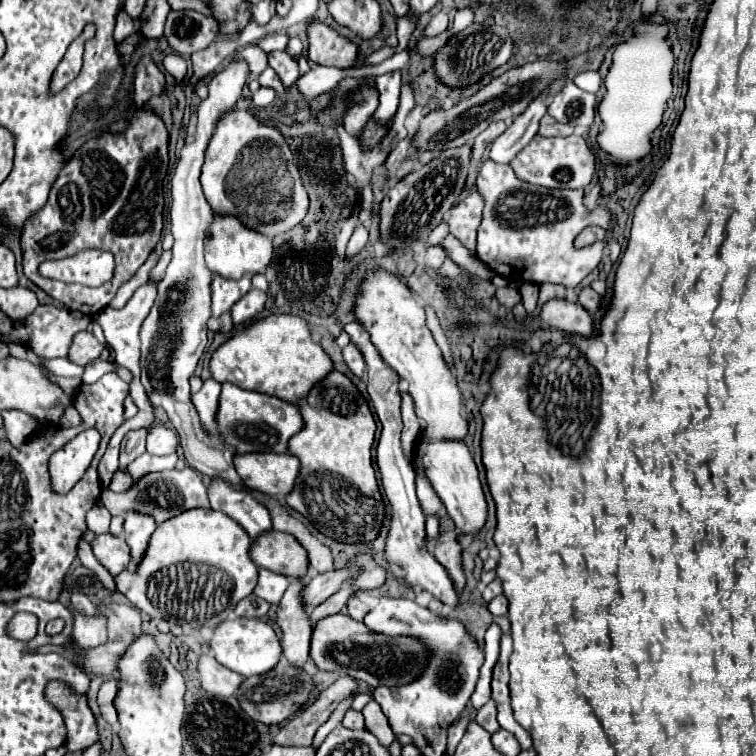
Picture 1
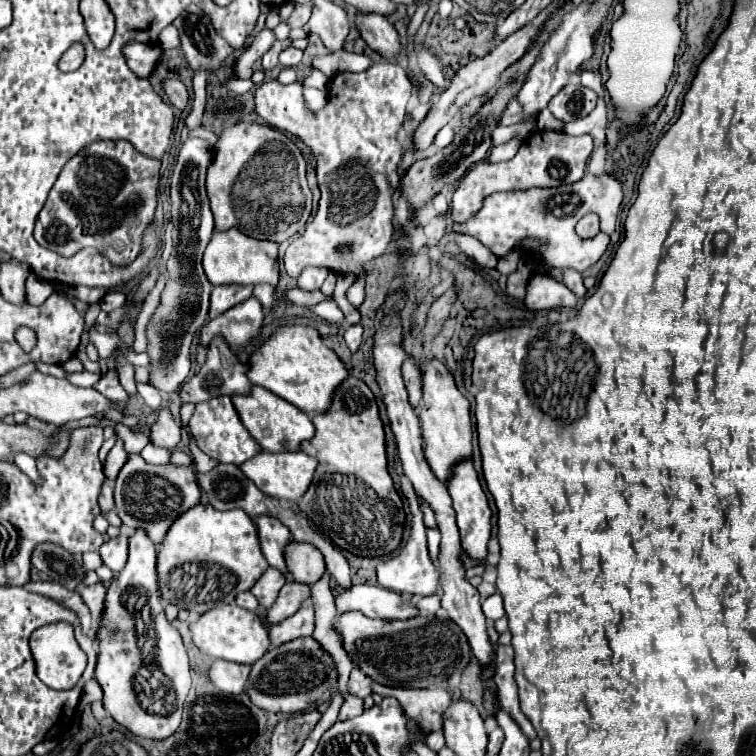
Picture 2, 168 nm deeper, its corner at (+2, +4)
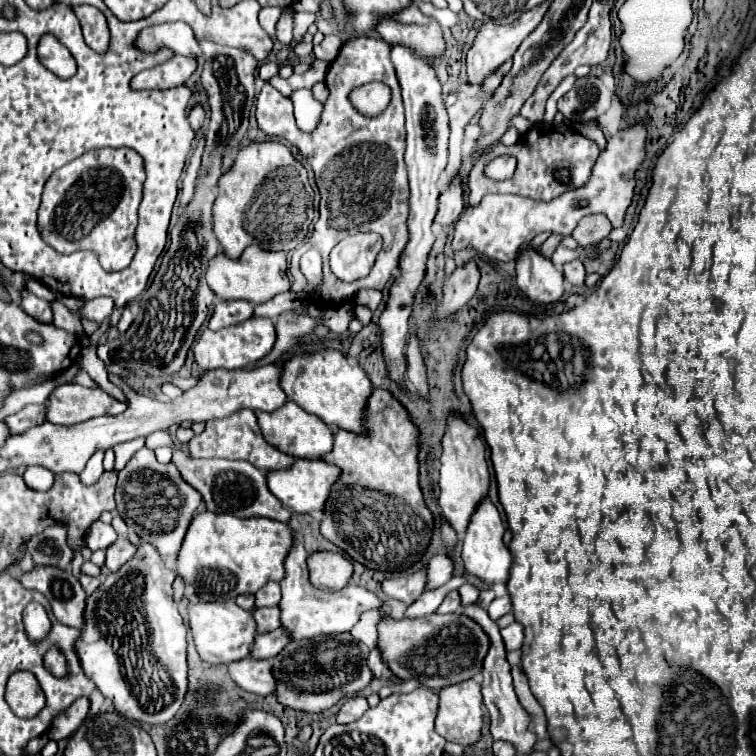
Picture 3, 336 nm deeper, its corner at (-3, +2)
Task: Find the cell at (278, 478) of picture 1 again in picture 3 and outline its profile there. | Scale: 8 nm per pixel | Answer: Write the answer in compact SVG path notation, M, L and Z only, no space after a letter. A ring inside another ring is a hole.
M298 459L296 465L288 469L288 473L268 473L268 487L282 501L284 507L304 515L312 511L324 511L332 485L338 479L340 479L340 469L336 465L326 463L322 459Z

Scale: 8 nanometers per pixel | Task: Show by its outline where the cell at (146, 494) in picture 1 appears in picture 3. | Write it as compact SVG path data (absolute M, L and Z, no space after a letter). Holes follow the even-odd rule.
M140 449L138 453L134 453L128 465L118 473L116 513L128 527L138 533L138 537L154 545L160 555L178 553L200 503L200 493L196 493L196 489L192 489L180 477L180 471L172 463L158 463L150 449Z

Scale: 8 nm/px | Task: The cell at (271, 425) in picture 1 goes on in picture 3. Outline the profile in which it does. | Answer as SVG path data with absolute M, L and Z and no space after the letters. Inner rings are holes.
M288 401L288 405L284 405L284 409L278 409L276 413L256 413L256 417L260 421L264 439L276 449L296 459L320 459L326 453L330 453L334 447L334 431L324 421L320 421L316 415L306 413L294 401Z

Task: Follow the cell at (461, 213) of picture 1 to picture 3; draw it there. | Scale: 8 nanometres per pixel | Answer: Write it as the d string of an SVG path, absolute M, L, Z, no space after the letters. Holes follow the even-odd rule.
M556 123L532 125L528 133L524 133L524 137L518 139L518 143L510 147L496 143L476 157L468 177L468 187L470 187L468 203L478 205L480 199L488 193L512 193L512 195L530 197L536 201L552 201L566 191L584 187L592 175L592 167L598 155L600 155L598 145L592 139L570 129L568 125L556 125ZM502 153L508 153L508 155L512 153L518 159L516 173L506 181L492 181L484 175L484 167L490 159L494 159L494 155L502 155Z

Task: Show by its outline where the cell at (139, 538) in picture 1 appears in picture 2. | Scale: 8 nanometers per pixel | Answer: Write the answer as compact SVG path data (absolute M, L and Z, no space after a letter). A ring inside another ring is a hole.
M137 529L129 535L129 561L107 589L107 607L99 629L99 659L95 679L103 687L103 707L121 727L125 727L135 737L161 741L171 737L181 723L183 703L191 687L191 677L189 659L181 635L165 619L161 607L155 579L155 555L155 545L149 539L147 531Z

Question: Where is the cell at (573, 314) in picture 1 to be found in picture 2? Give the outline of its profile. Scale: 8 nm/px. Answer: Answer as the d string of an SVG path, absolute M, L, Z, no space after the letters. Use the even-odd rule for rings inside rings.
M533 275L527 283L525 305L531 311L551 311L561 307L573 309L577 305L577 297L549 275Z

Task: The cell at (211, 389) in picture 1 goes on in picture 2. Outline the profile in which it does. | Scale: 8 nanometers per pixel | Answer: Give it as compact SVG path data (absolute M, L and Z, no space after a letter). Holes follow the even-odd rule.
M219 395L215 399L199 403L195 407L195 413L189 419L187 427L189 427L191 437L197 441L199 449L203 453L207 453L209 457L221 461L221 463L241 465L241 463L245 463L247 459L251 459L253 455L257 455L261 451L261 447L251 439L247 429L241 425L239 415L237 415L237 411L231 403L231 397L227 397L227 395Z

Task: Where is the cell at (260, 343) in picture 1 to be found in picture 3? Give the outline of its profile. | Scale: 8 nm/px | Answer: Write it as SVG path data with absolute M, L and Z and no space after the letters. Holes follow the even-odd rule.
M318 349L310 355L296 355L284 363L284 377L282 377L284 391L288 399L298 403L304 411L320 417L332 429L346 429L364 435L364 411L368 399L374 391L368 375L362 367L350 363L340 351L336 349Z

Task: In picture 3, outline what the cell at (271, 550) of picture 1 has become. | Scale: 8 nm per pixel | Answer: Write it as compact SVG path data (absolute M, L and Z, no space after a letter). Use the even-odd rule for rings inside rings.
M330 551L314 553L308 559L308 569L310 569L312 585L326 591L344 589L350 583L350 577L354 573L354 567L346 557Z

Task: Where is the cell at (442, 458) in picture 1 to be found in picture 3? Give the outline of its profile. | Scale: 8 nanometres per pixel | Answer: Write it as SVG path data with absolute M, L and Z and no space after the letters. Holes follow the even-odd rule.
M484 499L480 503L478 511L472 515L472 521L470 521L470 525L466 529L466 535L464 535L462 561L464 561L464 567L466 567L468 575L474 575L488 585L494 585L494 583L504 583L506 585L508 583L508 573L510 573L510 567L512 567L512 555L502 541L504 531L506 529L502 525L498 509L492 505L490 499Z

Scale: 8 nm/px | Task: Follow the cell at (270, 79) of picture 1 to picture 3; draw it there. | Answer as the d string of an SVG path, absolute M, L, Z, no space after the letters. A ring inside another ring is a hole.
M296 13L296 33L294 39L290 43L290 47L294 47L296 43L300 43L302 35L308 31L308 27L314 23L314 15L312 13Z

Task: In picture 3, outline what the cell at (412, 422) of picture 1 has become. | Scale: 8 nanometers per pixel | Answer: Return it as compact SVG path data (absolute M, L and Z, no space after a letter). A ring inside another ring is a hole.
M468 259L462 267L456 267L444 285L444 315L462 309L476 293L480 271L474 259Z

